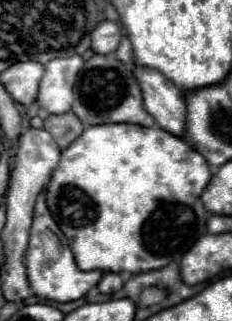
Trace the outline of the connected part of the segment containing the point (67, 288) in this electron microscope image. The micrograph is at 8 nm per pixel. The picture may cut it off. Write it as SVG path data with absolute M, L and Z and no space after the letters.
M41 190L37 204L35 204L35 218L33 218L29 250L27 250L27 258L25 258L27 260L27 278L29 278L29 284L31 284L31 290L35 296L45 298L45 300L55 300L55 302L73 302L73 300L83 298L93 286L97 286L103 272L99 272L99 270L83 272L77 268L65 234L59 230L57 222L53 220L51 212L47 210L45 194L47 192Z

